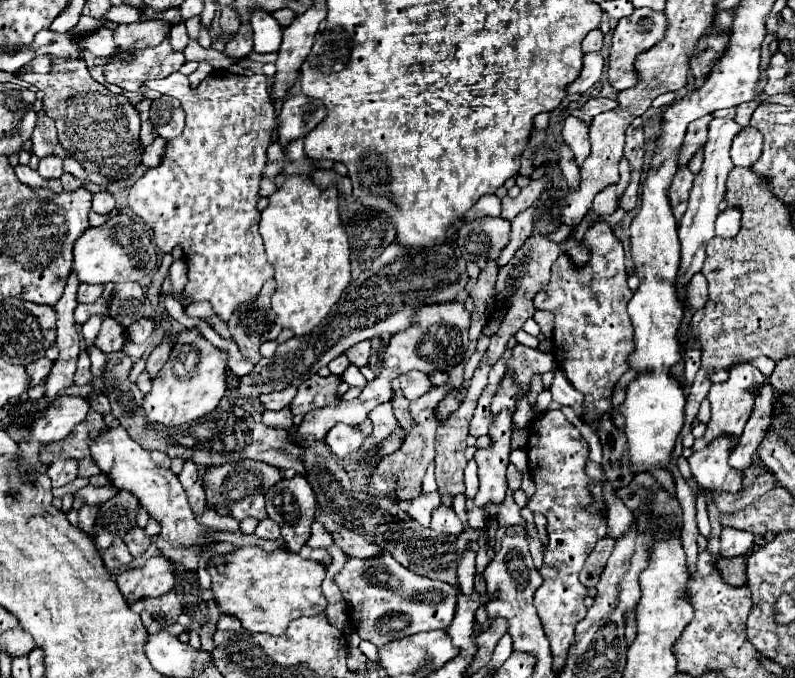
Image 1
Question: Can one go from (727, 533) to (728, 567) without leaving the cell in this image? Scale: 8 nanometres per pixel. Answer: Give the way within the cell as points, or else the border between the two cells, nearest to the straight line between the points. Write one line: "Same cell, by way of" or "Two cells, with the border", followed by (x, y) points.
Two cells, with the border (721, 557), (745, 557)

